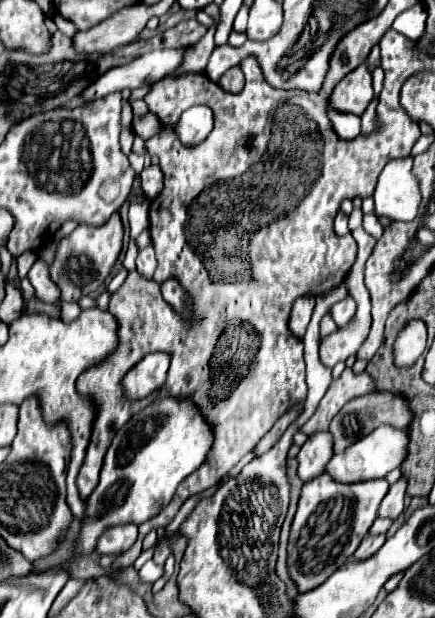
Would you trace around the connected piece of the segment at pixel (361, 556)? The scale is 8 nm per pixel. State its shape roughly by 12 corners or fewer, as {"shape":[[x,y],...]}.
{"shape":[[367,535],[355,551],[357,561],[373,557],[385,543],[385,535]]}

